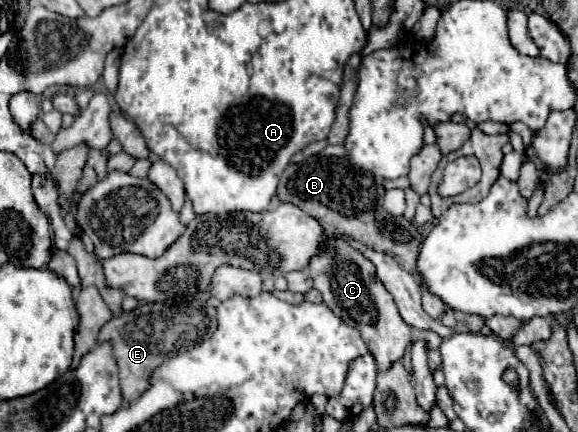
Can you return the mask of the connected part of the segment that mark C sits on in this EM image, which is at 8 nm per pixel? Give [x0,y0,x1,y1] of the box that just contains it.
[307,240,413,372]

